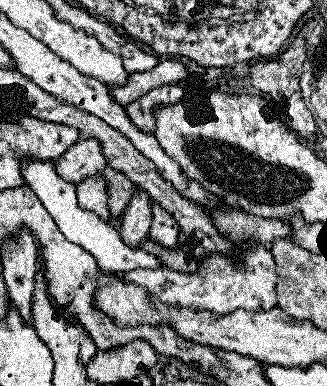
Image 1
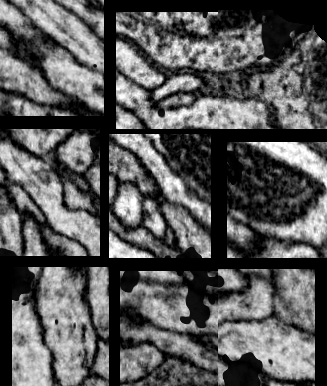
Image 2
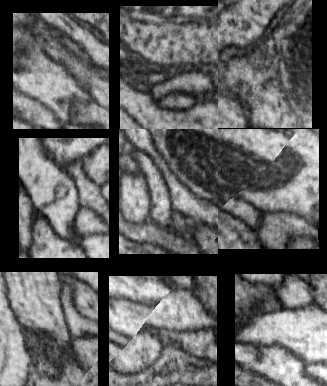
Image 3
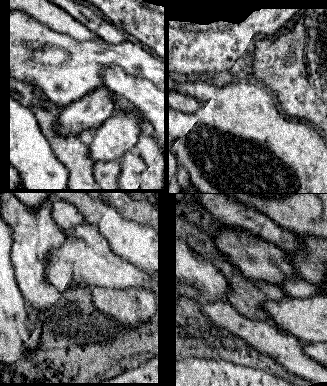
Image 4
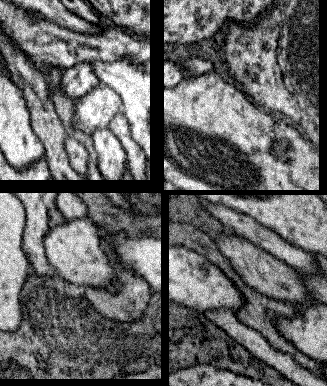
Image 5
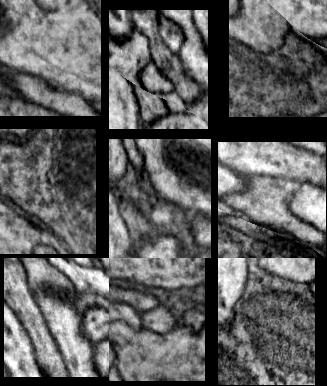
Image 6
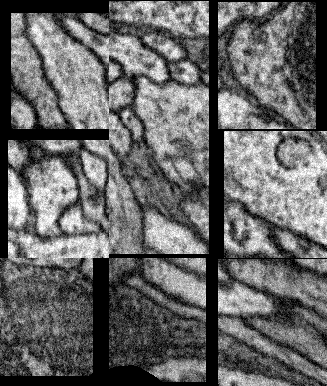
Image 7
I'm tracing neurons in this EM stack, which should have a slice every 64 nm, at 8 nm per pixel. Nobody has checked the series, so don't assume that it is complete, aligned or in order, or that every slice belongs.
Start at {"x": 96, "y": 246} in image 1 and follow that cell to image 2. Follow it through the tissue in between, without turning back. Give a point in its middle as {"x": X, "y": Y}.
{"x": 37, "y": 176}

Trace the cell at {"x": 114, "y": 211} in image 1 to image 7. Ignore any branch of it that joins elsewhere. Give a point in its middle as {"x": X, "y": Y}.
{"x": 98, "y": 172}

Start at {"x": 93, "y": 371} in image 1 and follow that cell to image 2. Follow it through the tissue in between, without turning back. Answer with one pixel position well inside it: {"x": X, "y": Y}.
{"x": 128, "y": 363}

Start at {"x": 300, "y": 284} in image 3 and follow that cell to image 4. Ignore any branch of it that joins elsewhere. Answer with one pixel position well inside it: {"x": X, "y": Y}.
{"x": 296, "y": 288}

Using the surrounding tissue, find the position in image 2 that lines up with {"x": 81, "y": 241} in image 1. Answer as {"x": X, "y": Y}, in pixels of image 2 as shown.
{"x": 73, "y": 236}

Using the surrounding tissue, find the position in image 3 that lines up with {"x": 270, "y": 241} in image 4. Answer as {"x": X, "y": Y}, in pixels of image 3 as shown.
{"x": 251, "y": 224}

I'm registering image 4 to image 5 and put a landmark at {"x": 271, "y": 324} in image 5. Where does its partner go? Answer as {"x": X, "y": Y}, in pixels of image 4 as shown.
{"x": 276, "y": 312}

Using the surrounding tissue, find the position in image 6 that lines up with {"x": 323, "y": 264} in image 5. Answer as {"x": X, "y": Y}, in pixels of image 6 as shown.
{"x": 85, "y": 103}

